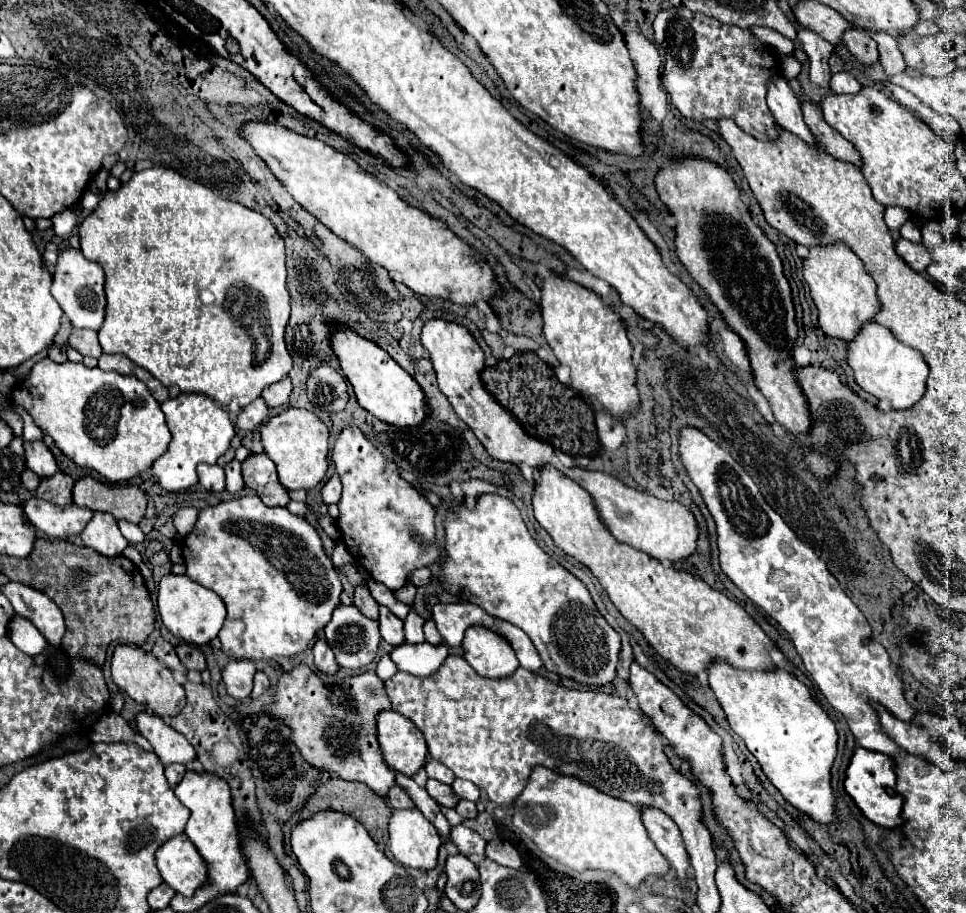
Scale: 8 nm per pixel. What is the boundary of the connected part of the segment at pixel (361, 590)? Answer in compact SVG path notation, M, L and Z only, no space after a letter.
M359 584L355 588L355 594L353 594L353 600L355 600L355 606L369 618L377 620L379 618L379 604L375 602L375 598L371 596L369 588L365 584Z

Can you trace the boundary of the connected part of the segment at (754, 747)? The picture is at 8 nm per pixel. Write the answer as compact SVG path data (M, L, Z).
M725 660L707 668L709 686L723 706L729 726L743 738L749 752L761 764L765 776L797 810L821 824L837 822L835 796L831 792L831 766L837 756L837 730L831 718L811 698L809 688L793 674L773 670L737 670Z

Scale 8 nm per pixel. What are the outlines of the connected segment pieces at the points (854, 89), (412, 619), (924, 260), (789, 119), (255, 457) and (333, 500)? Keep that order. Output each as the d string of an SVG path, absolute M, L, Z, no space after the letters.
M837 72L831 76L831 92L833 94L857 94L861 84L849 72Z
M411 610L409 616L405 618L405 636L407 636L409 644L421 644L421 642L425 642L423 624L425 624L425 618L421 618L419 614L415 614Z
M899 240L897 244L897 254L905 258L905 262L915 270L915 272L925 272L925 268L931 262L931 252L923 244L915 244L909 240Z
M777 78L775 82L769 84L769 92L767 92L767 104L773 112L775 122L783 128L789 130L791 134L795 134L797 138L801 138L803 142L807 142L809 146L819 146L817 138L813 136L813 132L807 128L807 124L803 122L803 112L801 112L801 102L797 100L797 96L793 94L791 86L787 84L785 78Z
M251 454L241 462L245 486L253 488L265 506L287 506L287 490L279 484L275 464L265 454Z
M337 474L323 486L321 494L323 494L325 504L337 504L339 502L339 498L341 498L341 480L339 480Z

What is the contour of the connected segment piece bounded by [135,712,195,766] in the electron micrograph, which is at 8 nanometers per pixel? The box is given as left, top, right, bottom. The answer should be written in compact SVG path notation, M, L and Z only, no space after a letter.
M139 712L135 716L137 732L149 740L159 760L167 766L171 762L187 764L195 758L193 746L187 742L185 736L181 736L177 730L173 730L169 724L165 724L159 716L149 712Z

